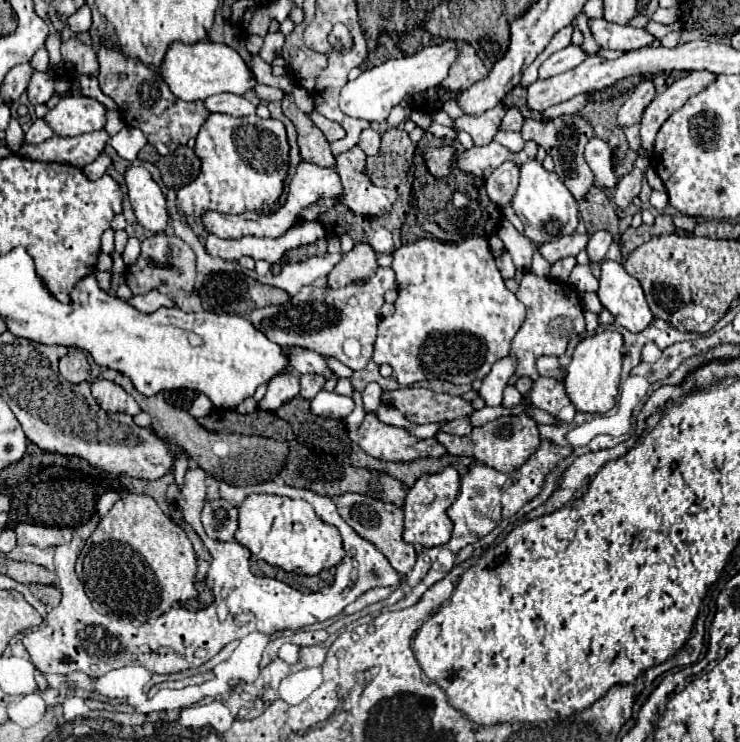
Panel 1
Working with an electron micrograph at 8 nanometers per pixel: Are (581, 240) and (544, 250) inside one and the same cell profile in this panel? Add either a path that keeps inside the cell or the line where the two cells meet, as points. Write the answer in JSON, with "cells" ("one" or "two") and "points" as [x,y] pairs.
{"cells":"one","points":[[562,251]]}

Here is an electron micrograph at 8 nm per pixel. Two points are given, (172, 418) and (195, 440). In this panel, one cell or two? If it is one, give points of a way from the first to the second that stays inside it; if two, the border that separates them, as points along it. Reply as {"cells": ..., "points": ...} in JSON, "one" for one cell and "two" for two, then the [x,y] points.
{"cells":"one","points":[[184,430]]}

